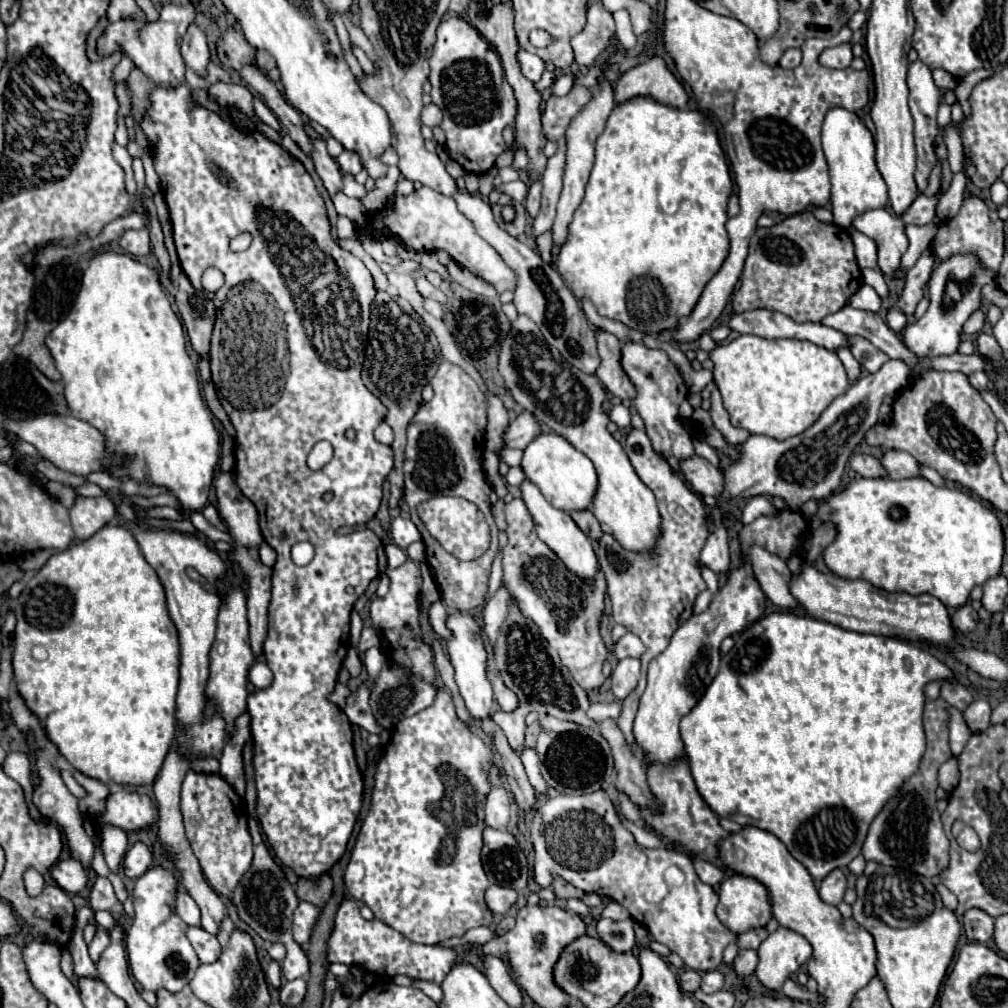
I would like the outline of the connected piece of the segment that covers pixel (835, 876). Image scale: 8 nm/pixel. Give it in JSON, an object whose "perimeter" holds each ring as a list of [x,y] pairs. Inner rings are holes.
{"perimeter":[[[832,870],[820,884],[818,888],[818,894],[820,898],[826,902],[826,904],[832,904],[832,906],[838,906],[844,898],[844,892],[846,892],[846,878],[842,874],[842,870]]]}

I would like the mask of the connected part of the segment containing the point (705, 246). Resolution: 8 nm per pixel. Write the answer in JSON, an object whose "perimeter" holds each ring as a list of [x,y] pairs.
{"perimeter":[[[634,96],[626,102],[620,102],[614,106],[612,114],[608,116],[604,132],[596,140],[596,160],[594,160],[594,168],[590,172],[590,180],[586,186],[586,196],[568,226],[568,242],[562,246],[558,254],[556,270],[560,272],[562,280],[574,292],[576,298],[592,300],[598,314],[610,320],[622,322],[644,334],[672,330],[682,316],[688,316],[694,310],[704,286],[720,270],[724,258],[728,256],[728,234],[726,234],[724,224],[728,220],[726,206],[728,206],[728,198],[732,196],[732,192],[734,192],[734,182],[732,182],[730,168],[722,152],[720,140],[718,140],[718,128],[708,120],[704,112],[672,108],[672,106],[656,102],[650,96]]]}

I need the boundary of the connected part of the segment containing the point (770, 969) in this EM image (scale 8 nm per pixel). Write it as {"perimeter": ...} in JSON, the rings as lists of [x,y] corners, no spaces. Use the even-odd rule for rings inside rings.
{"perimeter":[[[784,926],[768,934],[757,951],[759,961],[754,974],[760,984],[770,990],[780,990],[784,980],[812,956],[808,940]]]}

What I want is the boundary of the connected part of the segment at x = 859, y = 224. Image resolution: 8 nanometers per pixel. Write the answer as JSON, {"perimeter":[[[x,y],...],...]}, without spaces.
{"perimeter":[[[868,210],[854,218],[852,226],[870,236],[878,246],[878,268],[884,276],[894,276],[902,268],[902,254],[908,250],[904,220],[888,210]]]}

